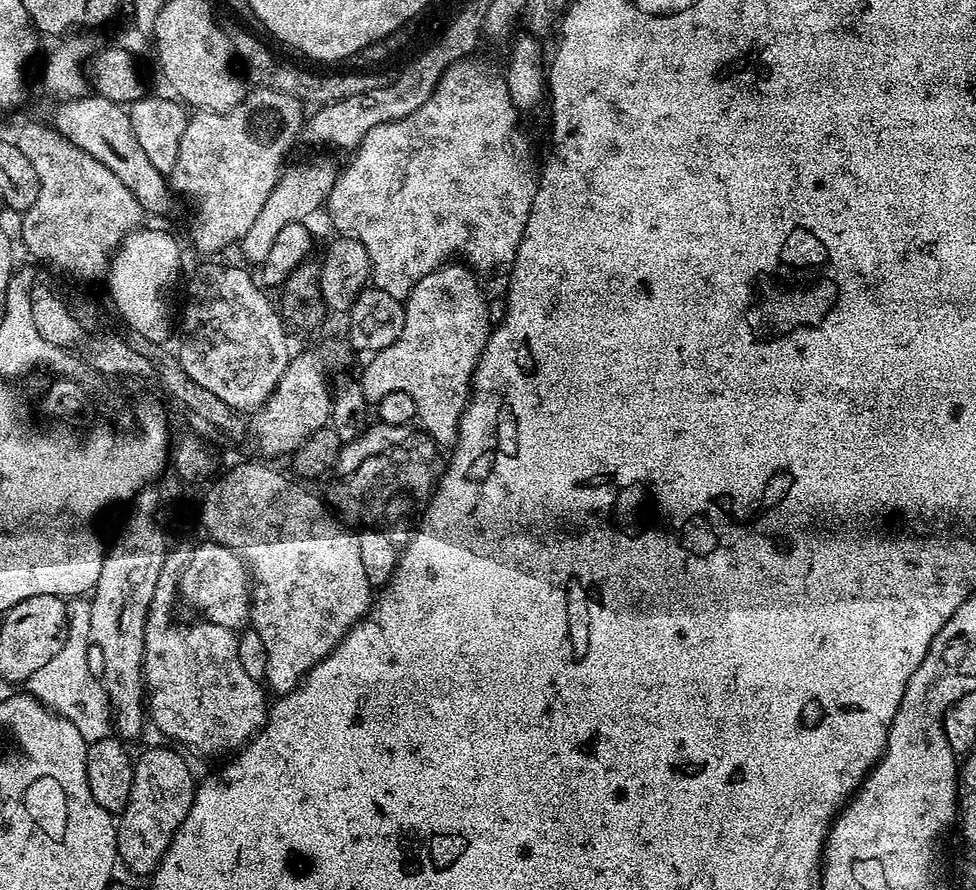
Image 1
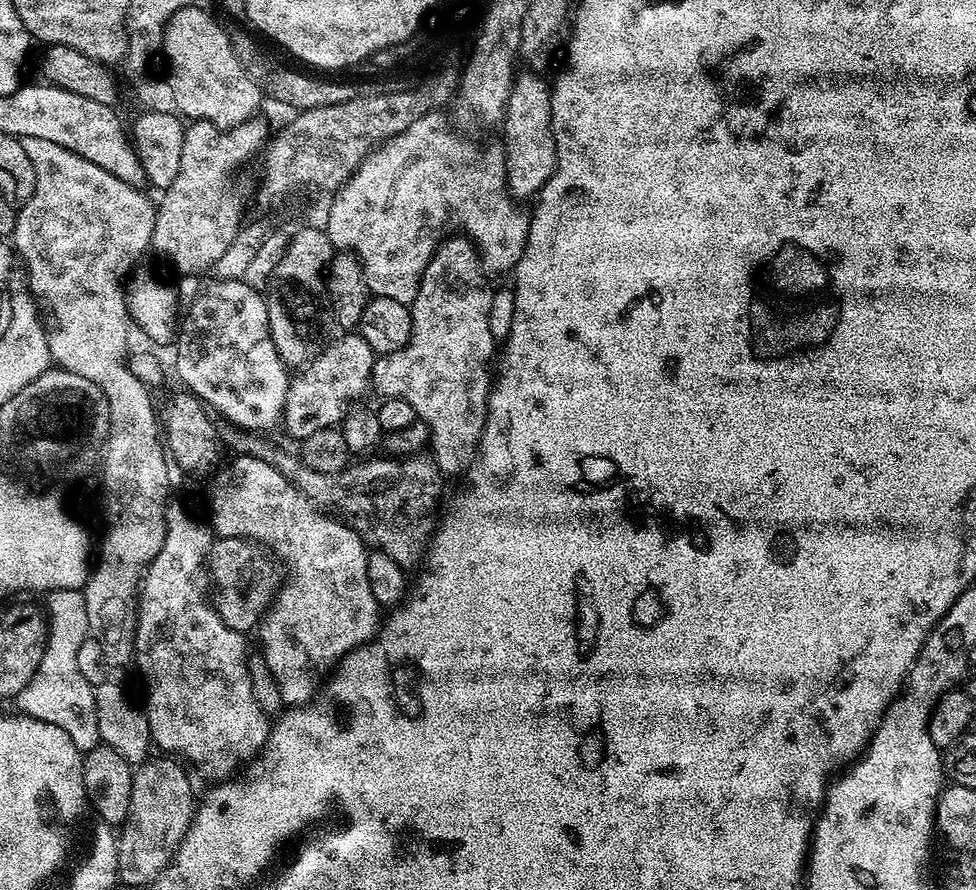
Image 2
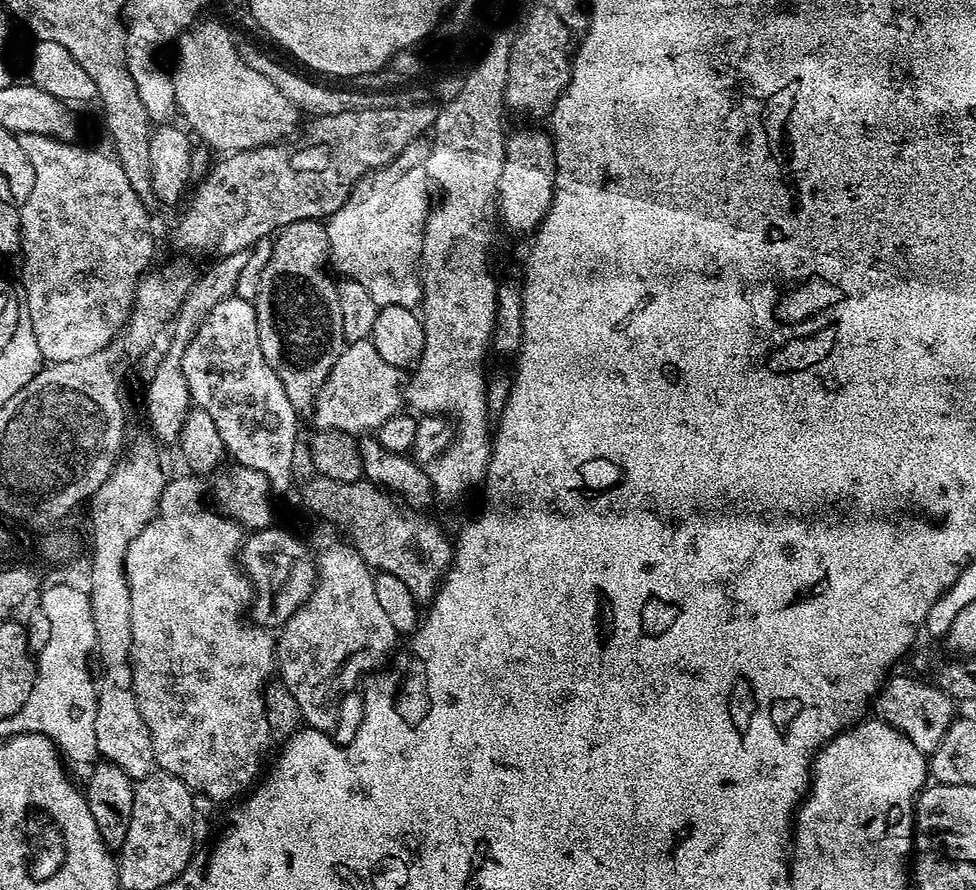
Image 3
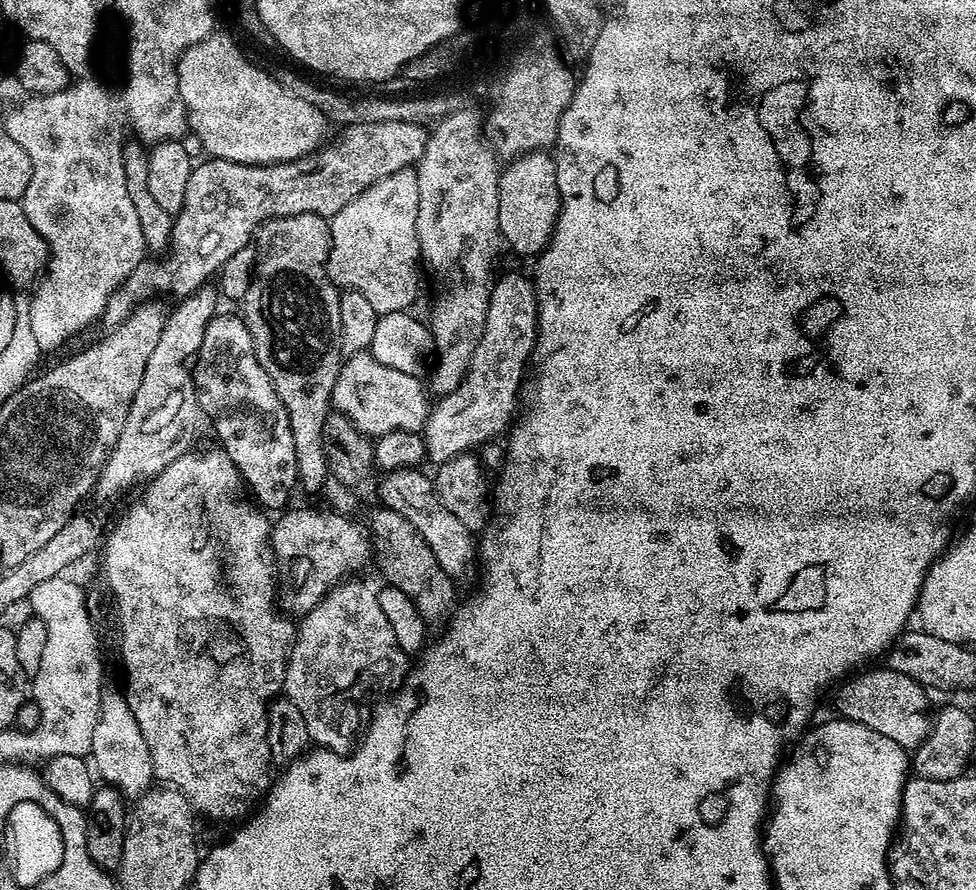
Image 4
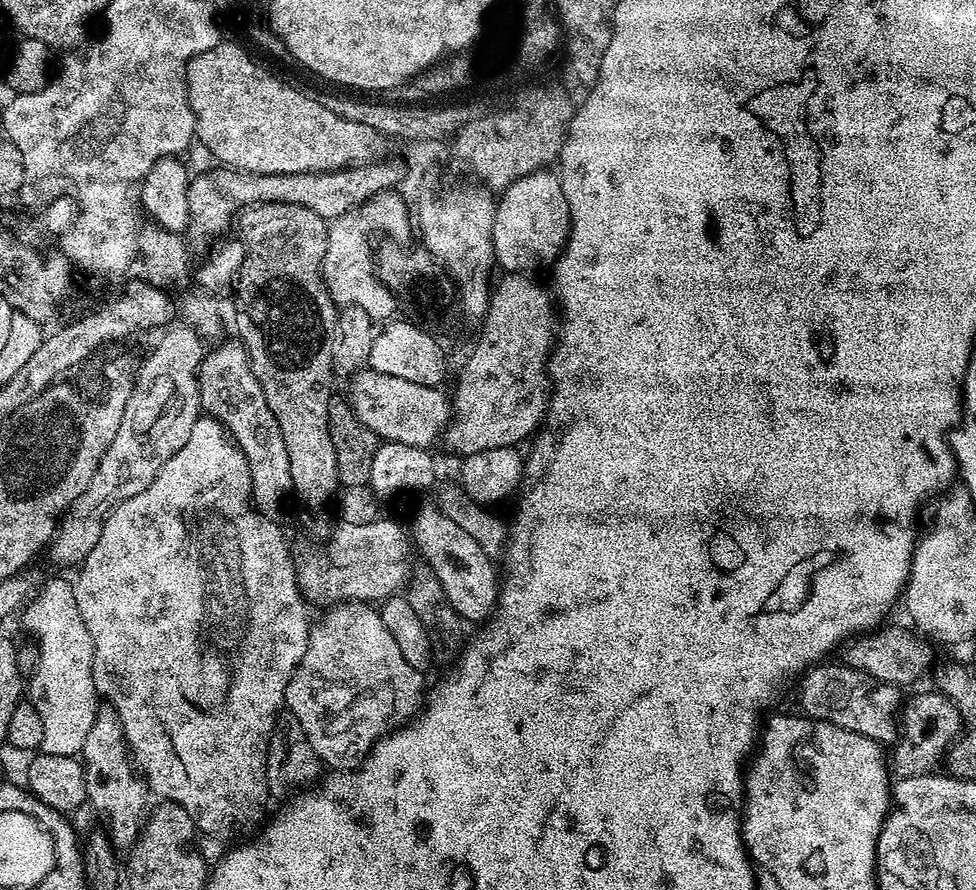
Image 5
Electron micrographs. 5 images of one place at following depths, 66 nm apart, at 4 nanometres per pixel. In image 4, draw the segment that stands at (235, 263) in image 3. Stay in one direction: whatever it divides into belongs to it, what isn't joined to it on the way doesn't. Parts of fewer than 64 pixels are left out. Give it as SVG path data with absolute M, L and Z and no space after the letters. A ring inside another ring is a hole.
M210 287L194 290L177 303L180 305L176 309L173 307L169 311L162 338L158 338L158 346L154 346L154 354L150 354L150 362L146 362L146 374L142 374L142 382L138 382L138 390L126 414L122 434L96 480L94 496L98 499L112 500L130 491L135 484L143 485L151 481L162 469L170 466L170 462L193 447L198 405L189 365L199 354L207 324L218 312L218 292L215 287Z

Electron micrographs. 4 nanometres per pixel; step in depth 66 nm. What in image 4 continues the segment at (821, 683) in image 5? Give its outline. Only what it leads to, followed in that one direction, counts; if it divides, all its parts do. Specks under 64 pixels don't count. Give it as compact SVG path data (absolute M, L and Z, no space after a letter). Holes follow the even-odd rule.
M887 666L875 668L849 675L835 689L836 708L840 711L837 713L843 719L870 726L870 730L878 730L878 734L886 734L886 738L898 742L898 746L905 750L915 750L919 744L923 744L932 728L933 717L930 712L928 716L929 693L914 678L906 678L906 674L895 672Z

